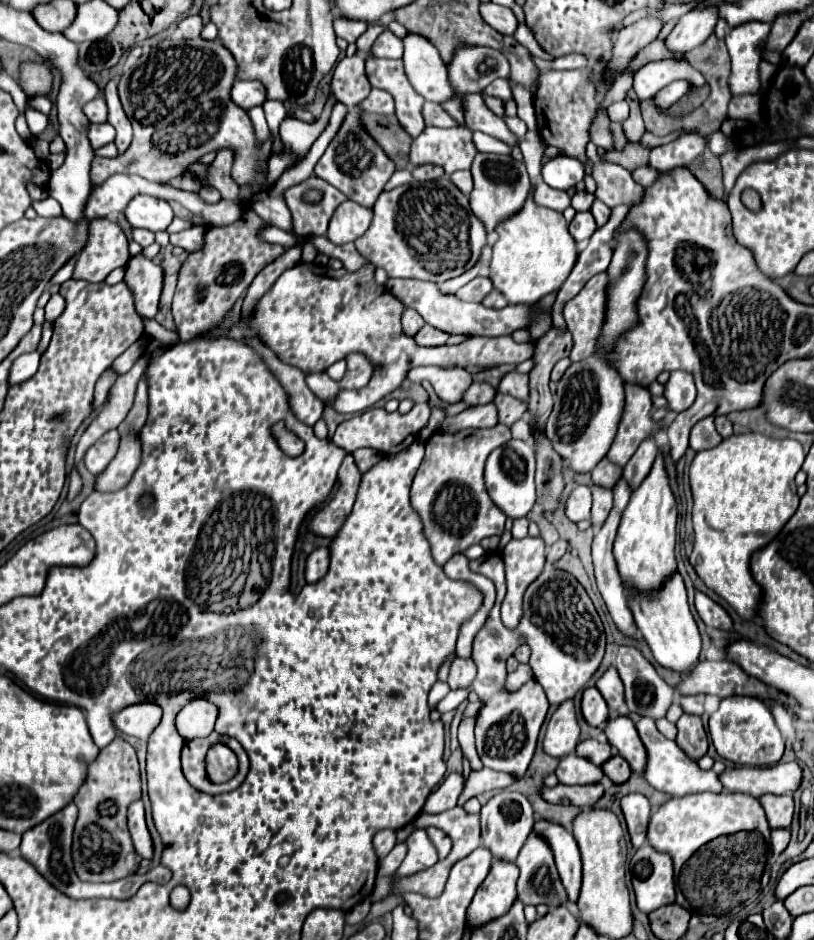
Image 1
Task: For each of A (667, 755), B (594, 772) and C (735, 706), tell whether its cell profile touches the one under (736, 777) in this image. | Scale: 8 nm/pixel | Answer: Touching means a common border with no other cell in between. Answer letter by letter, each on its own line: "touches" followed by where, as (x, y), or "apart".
A: touches (720, 782)
B: apart
C: touches (758, 766)

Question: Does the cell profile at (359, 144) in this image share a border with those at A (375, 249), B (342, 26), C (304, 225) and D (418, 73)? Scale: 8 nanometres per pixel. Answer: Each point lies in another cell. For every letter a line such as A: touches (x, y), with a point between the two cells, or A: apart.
A: touches (377, 197)
B: apart
C: touches (332, 185)
D: apart

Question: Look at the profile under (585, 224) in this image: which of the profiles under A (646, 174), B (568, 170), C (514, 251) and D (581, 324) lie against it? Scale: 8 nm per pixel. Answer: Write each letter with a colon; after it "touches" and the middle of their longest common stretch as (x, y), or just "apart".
A: apart
B: apart
C: touches (572, 236)
D: apart

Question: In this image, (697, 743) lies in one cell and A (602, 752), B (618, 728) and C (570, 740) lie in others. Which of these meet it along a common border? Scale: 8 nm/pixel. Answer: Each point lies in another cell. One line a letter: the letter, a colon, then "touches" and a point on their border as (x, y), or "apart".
A: apart
B: apart
C: apart

